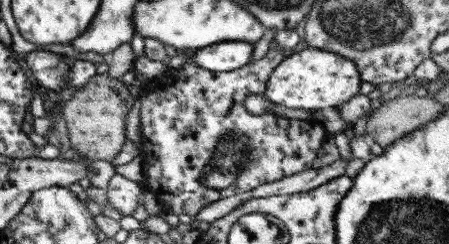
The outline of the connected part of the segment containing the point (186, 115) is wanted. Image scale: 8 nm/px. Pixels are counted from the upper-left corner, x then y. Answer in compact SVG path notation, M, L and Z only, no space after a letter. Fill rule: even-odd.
M271 46L261 59L251 61L232 72L217 73L185 61L177 69L167 67L163 73L152 80L147 79L139 87L137 99L142 99L138 107L142 128L139 148L148 164L143 185L169 213L183 213L193 217L203 206L214 201L311 169L315 152L325 144L325 124L315 119L299 120L277 116L270 109L261 115L251 115L243 107L242 101L247 94L265 97L265 82L273 67L283 58L281 49Z

